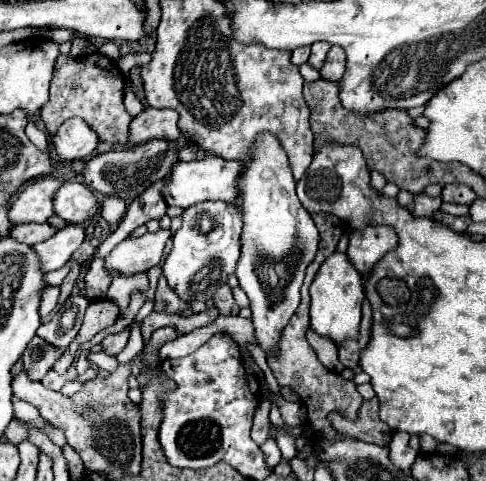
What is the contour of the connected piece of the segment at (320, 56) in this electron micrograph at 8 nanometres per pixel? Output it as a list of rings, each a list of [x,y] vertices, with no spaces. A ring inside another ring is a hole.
[[[318,42],[318,44],[312,44],[312,54],[308,58],[308,64],[316,70],[322,70],[322,64],[326,60],[326,54],[330,50],[332,44],[326,44],[326,42]]]

